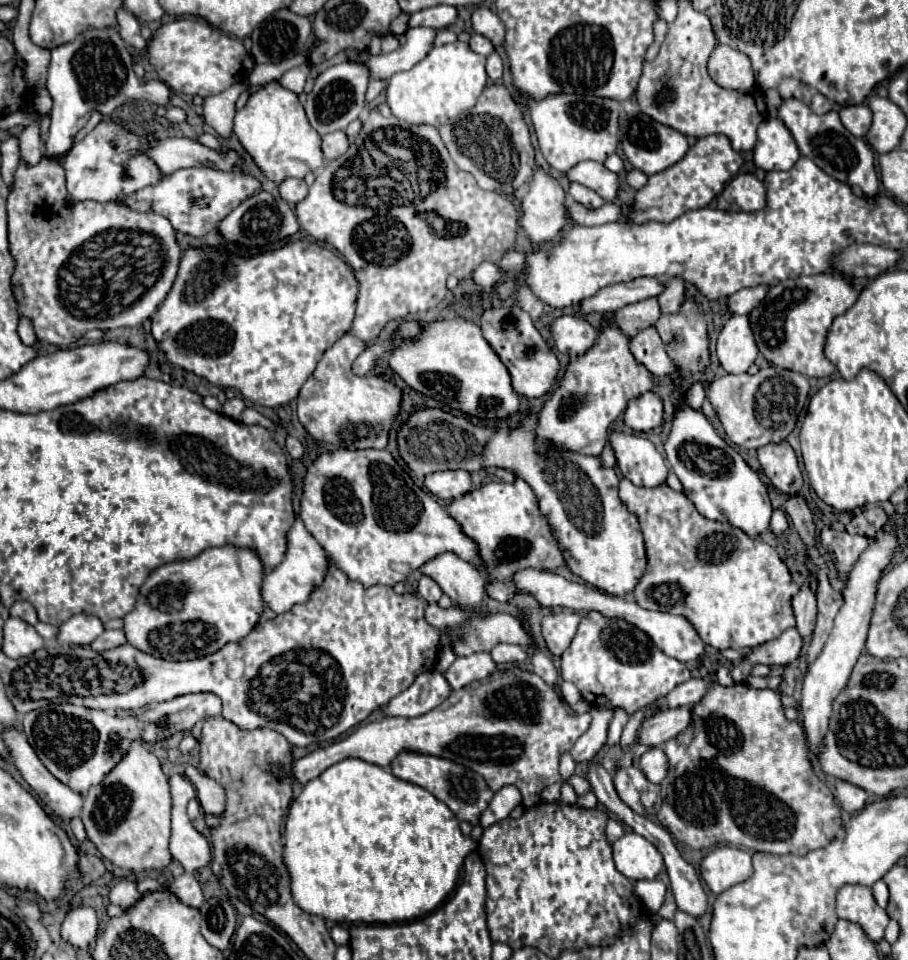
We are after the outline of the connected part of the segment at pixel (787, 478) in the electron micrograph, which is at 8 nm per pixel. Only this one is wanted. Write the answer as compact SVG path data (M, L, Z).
M783 440L779 444L761 446L757 448L757 456L759 456L761 470L779 492L787 496L799 494L803 486L803 476L797 464L797 456L789 446L789 442Z

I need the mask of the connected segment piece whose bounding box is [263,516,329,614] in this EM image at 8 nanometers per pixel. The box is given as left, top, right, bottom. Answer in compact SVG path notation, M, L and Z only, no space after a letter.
M297 516L295 522L293 522L293 526L287 532L287 552L285 552L285 560L271 574L267 574L265 580L263 580L263 600L265 600L267 608L271 608L277 614L281 614L281 612L291 610L295 604L307 602L309 600L309 594L317 586L321 586L321 582L325 580L327 570L329 570L329 558L327 558L325 550L305 530L305 524Z

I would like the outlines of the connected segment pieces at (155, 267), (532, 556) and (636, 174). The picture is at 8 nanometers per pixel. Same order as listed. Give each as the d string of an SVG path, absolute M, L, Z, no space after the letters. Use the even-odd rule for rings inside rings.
M43 158L33 168L25 166L25 162L19 164L15 174L15 190L7 198L7 214L9 248L17 262L11 278L15 300L19 304L19 312L33 320L37 340L43 344L69 346L91 328L109 330L143 324L165 300L177 276L181 248L167 218L155 212L133 212L131 208L113 202L99 204L85 200L69 204L65 170L51 158ZM51 204L59 204L59 212L53 212Z
M515 478L511 484L487 482L481 488L453 500L447 510L461 524L463 532L477 542L485 574L489 576L487 594L499 602L507 602L517 592L511 582L511 576L517 570L529 566L537 570L553 570L565 564L563 550L553 538L547 518L539 512L533 488L521 478Z
M631 170L631 172L625 176L625 180L627 180L629 186L635 188L635 190L639 190L639 188L643 188L643 186L647 184L647 176L645 176L643 172L639 172L639 170Z

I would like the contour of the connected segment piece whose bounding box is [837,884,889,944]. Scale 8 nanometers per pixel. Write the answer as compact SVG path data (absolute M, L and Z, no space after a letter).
M847 884L837 892L837 914L839 918L861 926L875 944L883 938L885 926L889 924L889 916L877 906L871 888L859 884Z

